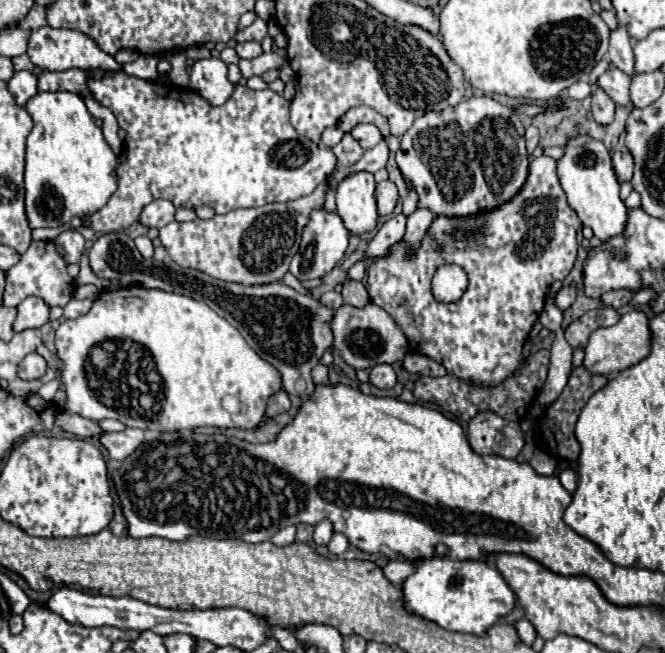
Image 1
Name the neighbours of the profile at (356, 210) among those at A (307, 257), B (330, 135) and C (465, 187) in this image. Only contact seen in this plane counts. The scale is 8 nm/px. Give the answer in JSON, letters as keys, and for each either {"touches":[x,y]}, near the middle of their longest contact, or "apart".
{"A":{"touches":[343,222]},"B":"apart","C":"apart"}

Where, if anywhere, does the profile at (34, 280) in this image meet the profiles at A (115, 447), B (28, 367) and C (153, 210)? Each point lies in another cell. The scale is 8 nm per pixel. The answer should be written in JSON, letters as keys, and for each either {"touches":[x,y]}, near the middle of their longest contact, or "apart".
{"A":"apart","B":"apart","C":"apart"}

